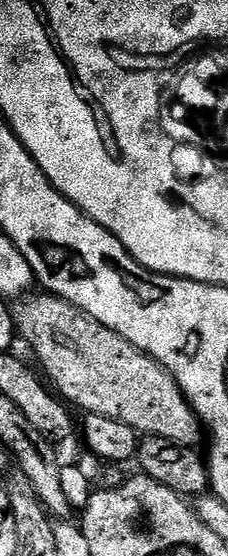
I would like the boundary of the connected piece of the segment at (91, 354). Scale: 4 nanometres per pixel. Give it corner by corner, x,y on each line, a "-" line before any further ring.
49,294
34,295
27,295
17,305
19,308
16,308
16,332
21,339
23,336
30,343
35,358
42,363
41,371
44,373
45,379
53,385
57,395
67,405
73,406
75,409
77,409
76,407
83,408
83,413
91,416
103,416
112,418
116,422
124,422
124,426
132,426
132,430
136,430
142,436
168,438
168,442
179,444
185,448
194,448
197,440
203,439
202,421
198,419
192,406
184,398
184,394
178,383
172,378
172,374
165,372
145,352
132,346
132,342
128,342
124,338
120,338
120,334
108,330
108,326
100,326
100,322
96,322
96,318
84,314
66,300

